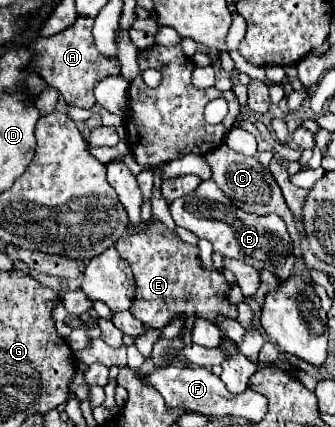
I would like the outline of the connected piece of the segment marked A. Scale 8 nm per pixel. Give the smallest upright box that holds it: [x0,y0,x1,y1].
[28,16,118,108]

